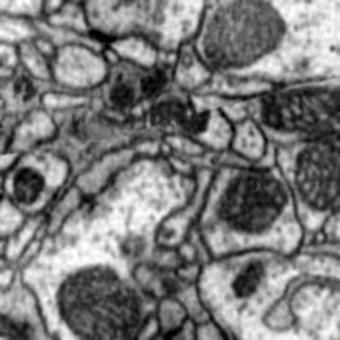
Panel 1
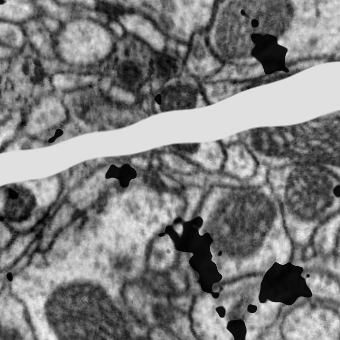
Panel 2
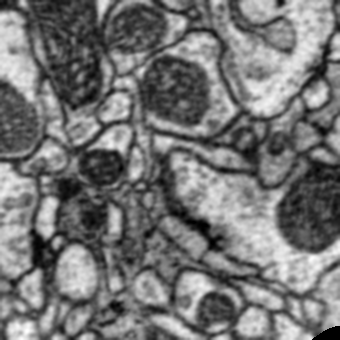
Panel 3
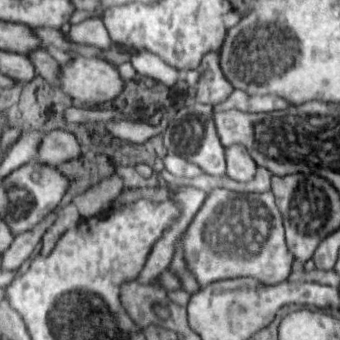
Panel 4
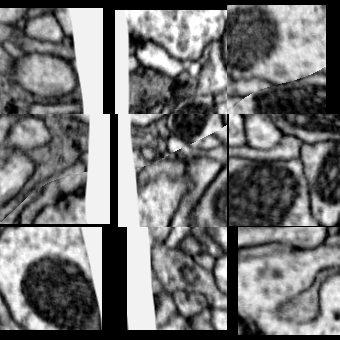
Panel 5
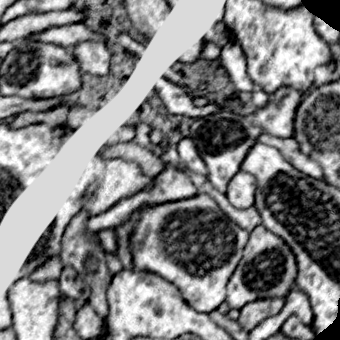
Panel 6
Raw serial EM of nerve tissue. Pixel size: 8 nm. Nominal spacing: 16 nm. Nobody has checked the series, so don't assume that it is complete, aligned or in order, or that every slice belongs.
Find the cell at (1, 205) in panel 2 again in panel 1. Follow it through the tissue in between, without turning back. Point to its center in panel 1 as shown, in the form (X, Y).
(33, 184)

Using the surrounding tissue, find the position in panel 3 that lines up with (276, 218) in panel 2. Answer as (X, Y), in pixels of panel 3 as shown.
(168, 53)

